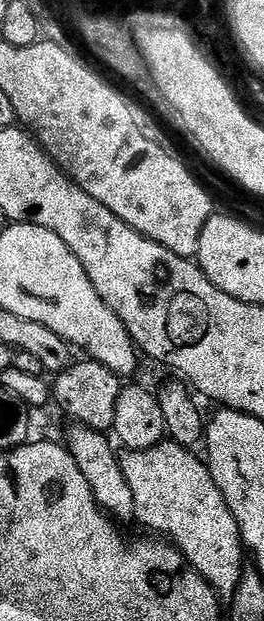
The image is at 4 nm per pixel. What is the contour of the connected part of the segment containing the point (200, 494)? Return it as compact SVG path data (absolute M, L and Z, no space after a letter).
M166 440L158 444L155 448L150 450L125 450L120 455L121 468L123 470L123 476L127 480L127 484L131 484L131 492L135 496L135 518L139 523L142 522L149 530L154 530L154 535L160 536L162 539L168 540L172 545L176 546L180 550L181 555L185 557L185 561L197 571L198 574L202 574L205 577L205 583L213 591L218 594L222 599L232 599L233 593L239 588L239 580L243 573L243 565L241 566L241 554L243 555L243 543L241 540L241 533L239 532L239 524L235 520L235 516L231 512L231 508L227 508L227 500L223 500L223 492L219 492L219 488L215 484L215 480L211 476L208 465L200 457L199 459L193 455L192 449L186 448L170 440Z

